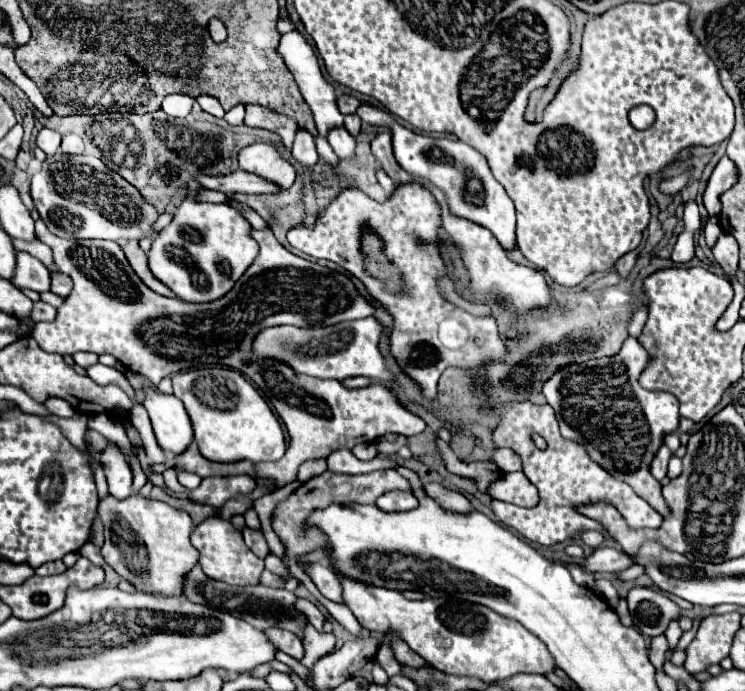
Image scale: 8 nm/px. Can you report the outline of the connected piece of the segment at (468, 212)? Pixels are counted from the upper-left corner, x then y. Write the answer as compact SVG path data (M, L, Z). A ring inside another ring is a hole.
M362 103L358 109L358 115L362 121L370 125L386 125L392 131L392 147L394 147L394 157L398 165L408 171L414 179L420 177L434 187L438 187L446 195L448 209L464 217L468 221L474 221L488 231L500 241L500 245L506 251L516 249L516 215L514 215L514 203L504 191L504 187L494 179L490 173L490 167L486 163L486 157L478 153L474 147L458 141L458 139L432 139L420 133L414 133L406 127L402 127L388 111L372 107Z

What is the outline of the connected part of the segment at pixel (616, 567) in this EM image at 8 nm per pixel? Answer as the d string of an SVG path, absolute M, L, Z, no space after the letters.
M598 547L588 559L582 561L582 565L592 571L592 573L602 573L602 571L624 571L634 565L630 561L628 553L622 553L622 549L612 549L612 547Z

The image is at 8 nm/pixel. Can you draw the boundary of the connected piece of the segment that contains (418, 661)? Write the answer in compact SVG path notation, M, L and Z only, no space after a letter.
M384 639L384 643L388 643L388 645L394 649L398 663L412 665L412 667L422 667L422 665L426 665L426 661L422 661L422 657L420 657L418 653L414 653L404 641L388 641L388 639Z

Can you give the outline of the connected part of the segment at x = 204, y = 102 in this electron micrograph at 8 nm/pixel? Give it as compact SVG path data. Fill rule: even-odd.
M202 95L202 97L198 97L198 103L200 103L200 107L202 107L206 113L210 113L210 115L214 115L214 117L224 117L224 109L222 109L222 105L220 105L218 99L214 99L214 97L210 97L210 95Z

